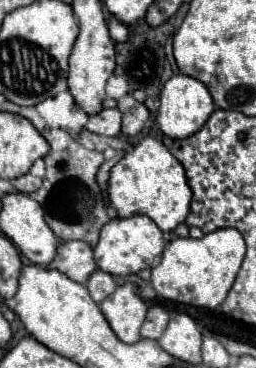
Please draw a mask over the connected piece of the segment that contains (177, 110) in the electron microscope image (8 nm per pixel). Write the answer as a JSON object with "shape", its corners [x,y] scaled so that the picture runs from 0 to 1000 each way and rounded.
{"shape":[[[691,198],[676,204],[629,242],[629,285],[613,296],[613,334],[629,345],[629,356],[668,372],[668,378],[723,378],[754,361],[770,361],[793,334],[816,323],[816,313],[840,302],[840,280],[824,269],[824,253],[809,247],[809,236],[793,236],[793,226],[777,226],[777,215],[746,215],[738,204]]]}

